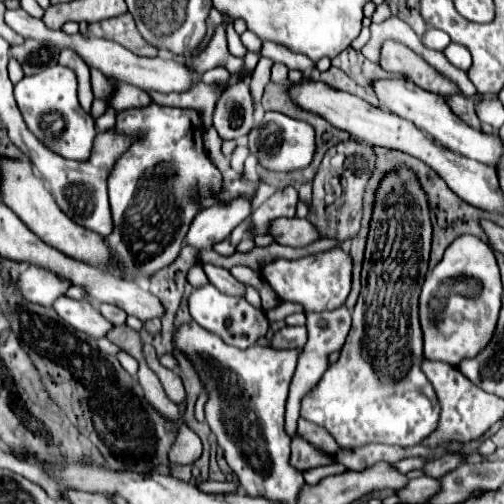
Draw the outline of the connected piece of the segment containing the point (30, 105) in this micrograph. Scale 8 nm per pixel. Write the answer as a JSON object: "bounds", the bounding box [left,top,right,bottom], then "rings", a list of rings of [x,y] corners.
{"bounds":[15,64,97,162],"rings":[[[55,64],[39,74],[25,76],[15,84],[15,100],[27,128],[45,148],[51,148],[51,152],[75,162],[85,162],[89,158],[97,136],[95,122],[77,100],[77,76],[71,68]]]}

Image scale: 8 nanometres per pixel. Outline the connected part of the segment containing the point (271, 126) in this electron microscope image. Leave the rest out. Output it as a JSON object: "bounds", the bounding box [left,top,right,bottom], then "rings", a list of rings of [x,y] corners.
{"bounds":[249,112,315,172],"rings":[[[265,112],[263,120],[249,134],[249,150],[267,170],[289,172],[305,168],[315,152],[315,132],[307,122],[293,120],[281,112]]]}

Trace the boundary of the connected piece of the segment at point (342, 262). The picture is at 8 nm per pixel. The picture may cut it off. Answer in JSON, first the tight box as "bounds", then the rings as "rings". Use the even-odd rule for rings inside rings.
{"bounds":[261,248,351,312],"rings":[[[333,248],[329,252],[309,254],[297,260],[275,258],[261,268],[261,276],[279,300],[299,302],[305,306],[305,312],[335,310],[345,304],[351,290],[351,256],[343,248]]]}

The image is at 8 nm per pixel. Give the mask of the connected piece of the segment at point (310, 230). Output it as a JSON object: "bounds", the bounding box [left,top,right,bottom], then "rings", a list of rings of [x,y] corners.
{"bounds":[269,218,321,248],"rings":[[[285,218],[285,220],[275,220],[271,224],[271,232],[269,232],[279,244],[291,246],[291,248],[305,248],[313,242],[317,242],[321,236],[317,232],[317,228],[305,218]]]}

